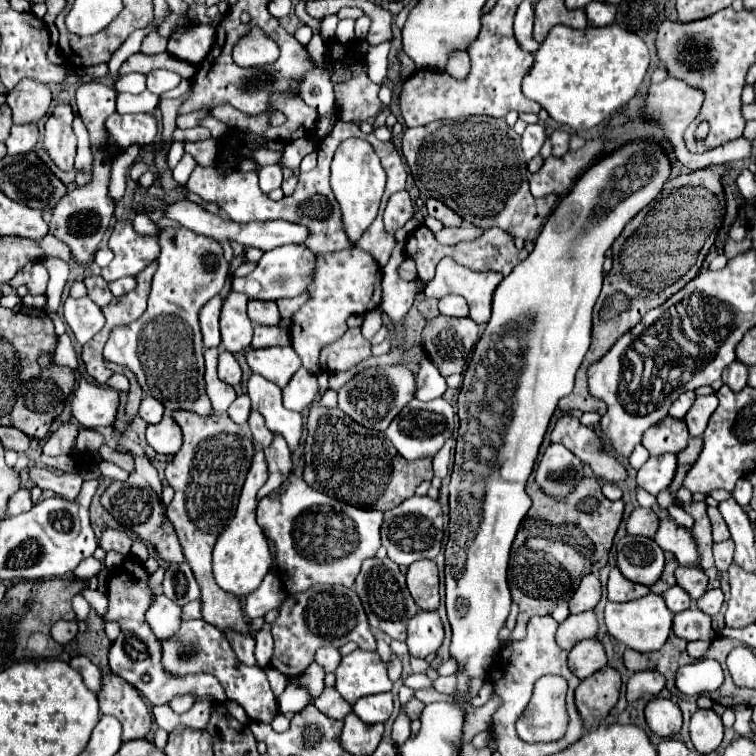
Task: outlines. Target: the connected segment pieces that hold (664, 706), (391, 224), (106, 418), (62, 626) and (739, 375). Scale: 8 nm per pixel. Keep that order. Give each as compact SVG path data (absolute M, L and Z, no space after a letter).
M652 699L644 713L650 731L660 737L672 737L682 727L682 711L672 699Z
M398 191L388 199L388 205L384 209L383 222L385 230L394 234L410 217L414 215L414 207L412 207L412 199L408 195L408 191Z
M82 379L74 393L70 411L72 417L86 429L108 427L118 411L118 391Z
M58 621L54 627L52 627L52 637L58 641L58 643L68 643L76 637L78 633L78 621Z
M736 359L736 361L730 363L730 367L724 371L722 381L724 381L732 391L742 391L742 389L746 387L746 381L748 381L748 367Z

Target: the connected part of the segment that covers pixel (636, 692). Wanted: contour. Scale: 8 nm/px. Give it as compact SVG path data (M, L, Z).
M658 671L634 673L626 685L626 699L628 699L628 703L632 703L642 697L654 697L662 689L664 689L664 677L658 675Z

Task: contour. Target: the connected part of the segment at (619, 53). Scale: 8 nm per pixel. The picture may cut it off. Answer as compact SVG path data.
M556 25L536 51L534 65L522 81L522 93L540 103L556 123L584 131L608 119L636 95L648 63L646 43L618 25L586 29Z

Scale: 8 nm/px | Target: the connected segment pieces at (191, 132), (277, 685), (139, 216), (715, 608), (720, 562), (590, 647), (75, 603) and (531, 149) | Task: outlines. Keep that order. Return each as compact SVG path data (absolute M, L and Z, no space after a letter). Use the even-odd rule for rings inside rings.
M204 127L174 129L172 139L174 139L174 141L204 141L204 139L210 139L210 131L204 129Z
M268 665L266 675L268 675L268 681L270 681L270 687L272 687L274 695L280 695L280 693L284 691L284 687L286 687L286 675L282 675L282 673L280 673L278 669L274 669L272 665Z
M136 211L136 217L134 217L134 229L140 231L140 233L144 233L144 235L154 235L154 231L156 231L158 227L150 221L148 213Z
M718 587L718 589L708 589L708 591L696 601L698 609L702 609L702 611L708 613L708 615L716 615L716 613L720 611L722 603L724 603L724 591L722 591L720 587Z
M722 541L722 543L714 543L714 559L716 559L716 569L720 573L728 571L728 567L732 565L732 557L734 557L734 541Z
M598 639L580 641L568 653L568 667L578 679L586 679L586 677L594 675L604 665L606 665L606 653Z
M75 595L71 600L72 608L76 611L76 619L78 621L85 621L87 618L90 605L82 595Z
M528 125L526 131L522 133L522 151L524 157L530 161L534 155L538 155L542 143L546 141L546 133L540 125Z

